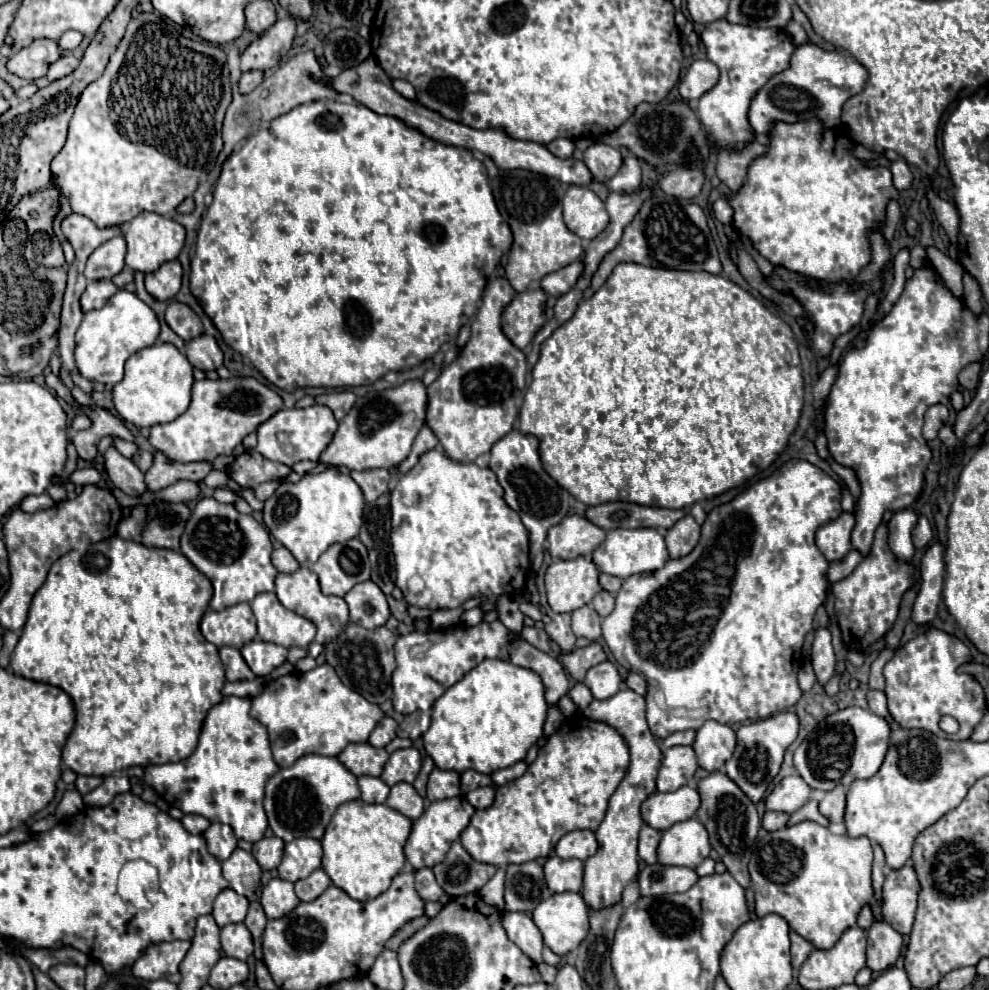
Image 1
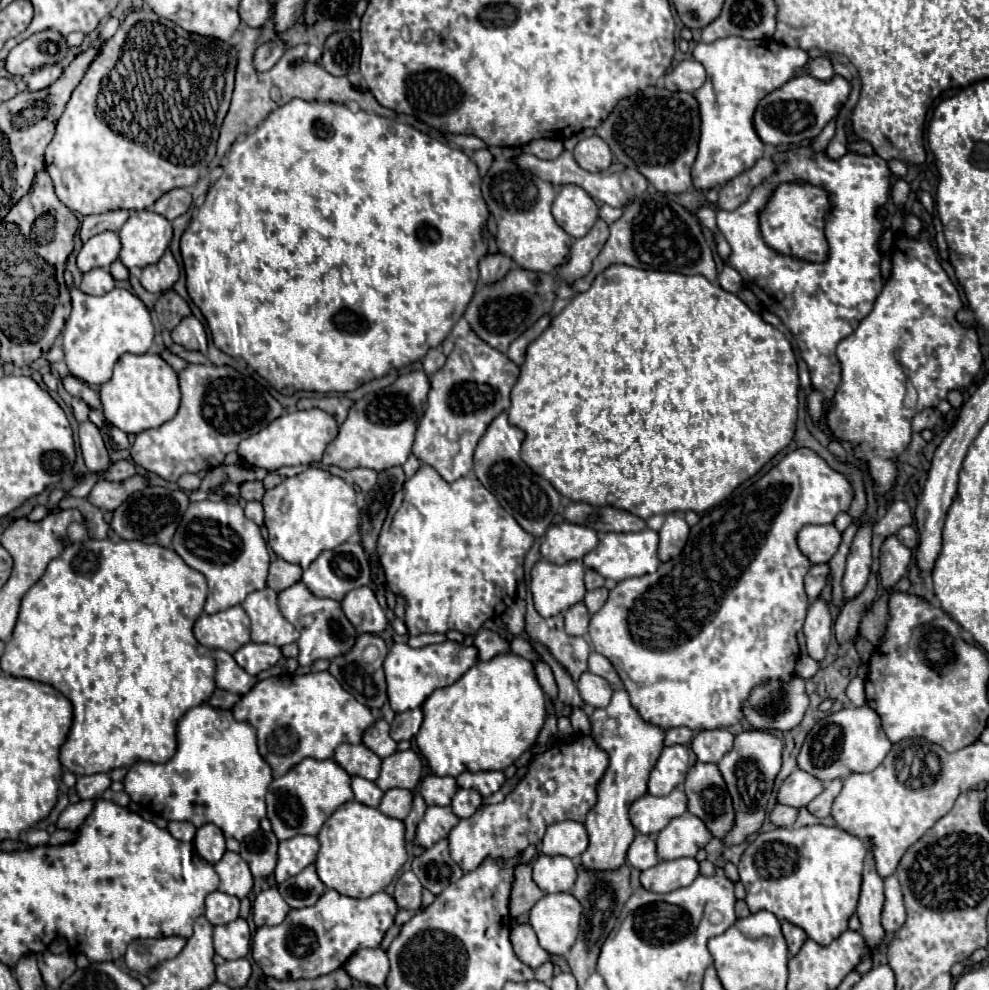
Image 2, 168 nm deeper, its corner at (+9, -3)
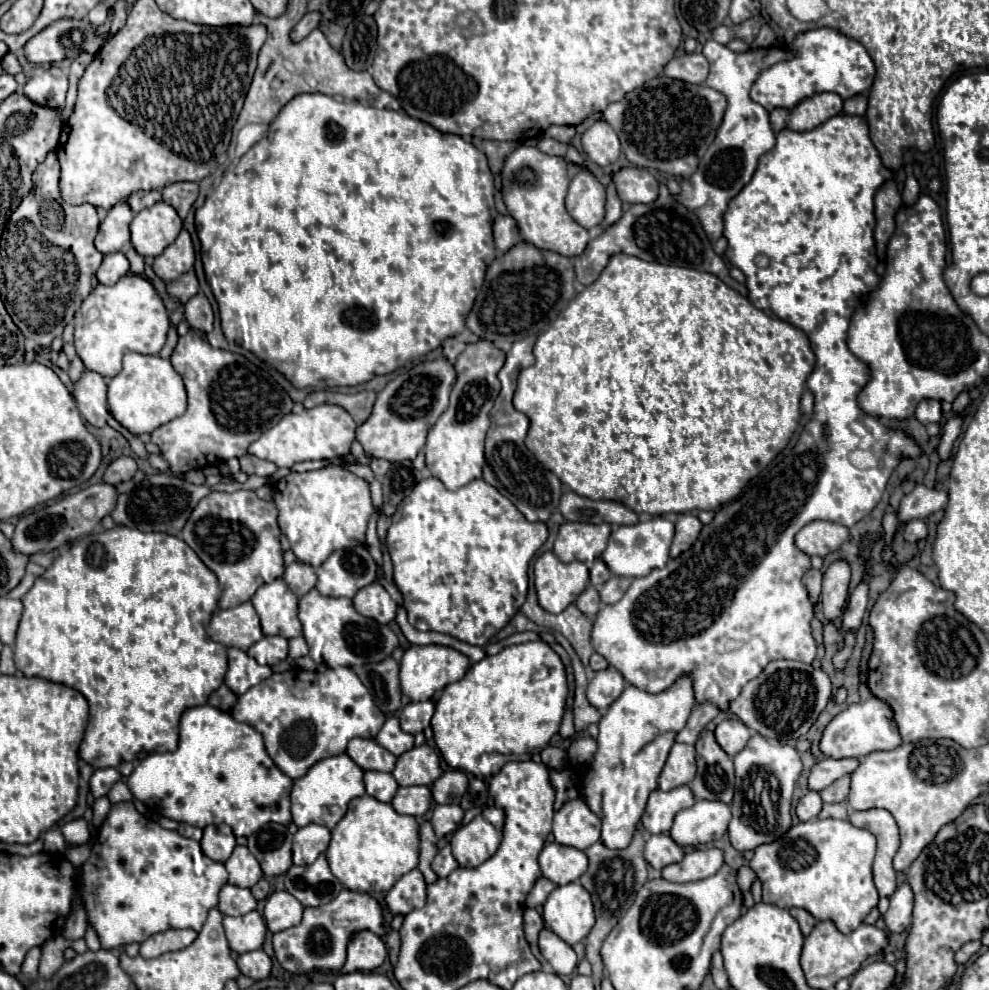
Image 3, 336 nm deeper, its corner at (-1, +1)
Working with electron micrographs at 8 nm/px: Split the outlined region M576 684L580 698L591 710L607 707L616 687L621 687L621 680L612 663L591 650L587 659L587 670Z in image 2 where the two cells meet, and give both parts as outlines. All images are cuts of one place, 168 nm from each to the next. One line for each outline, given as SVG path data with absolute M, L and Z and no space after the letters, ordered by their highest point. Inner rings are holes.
M591 650L587 659L587 670L590 671L590 673L594 673L594 675L604 677L613 687L621 687L620 676L617 675L612 663L610 663L606 657L593 650Z
M588 670L582 673L576 684L580 698L590 710L607 707L616 690L604 677L594 675Z

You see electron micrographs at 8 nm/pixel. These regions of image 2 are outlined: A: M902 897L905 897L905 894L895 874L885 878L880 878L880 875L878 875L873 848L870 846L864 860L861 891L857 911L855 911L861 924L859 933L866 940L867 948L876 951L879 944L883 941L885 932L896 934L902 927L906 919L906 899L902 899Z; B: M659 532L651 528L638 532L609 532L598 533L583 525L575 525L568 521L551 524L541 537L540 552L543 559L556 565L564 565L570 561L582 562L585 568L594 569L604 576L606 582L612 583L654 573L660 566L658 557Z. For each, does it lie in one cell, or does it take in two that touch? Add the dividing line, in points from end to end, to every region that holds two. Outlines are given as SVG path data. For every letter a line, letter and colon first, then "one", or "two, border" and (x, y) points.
A: two, border (883, 878), (884, 900), (880, 924), (884, 932)
B: two, border (600, 533), (596, 545), (582, 558), (582, 561)

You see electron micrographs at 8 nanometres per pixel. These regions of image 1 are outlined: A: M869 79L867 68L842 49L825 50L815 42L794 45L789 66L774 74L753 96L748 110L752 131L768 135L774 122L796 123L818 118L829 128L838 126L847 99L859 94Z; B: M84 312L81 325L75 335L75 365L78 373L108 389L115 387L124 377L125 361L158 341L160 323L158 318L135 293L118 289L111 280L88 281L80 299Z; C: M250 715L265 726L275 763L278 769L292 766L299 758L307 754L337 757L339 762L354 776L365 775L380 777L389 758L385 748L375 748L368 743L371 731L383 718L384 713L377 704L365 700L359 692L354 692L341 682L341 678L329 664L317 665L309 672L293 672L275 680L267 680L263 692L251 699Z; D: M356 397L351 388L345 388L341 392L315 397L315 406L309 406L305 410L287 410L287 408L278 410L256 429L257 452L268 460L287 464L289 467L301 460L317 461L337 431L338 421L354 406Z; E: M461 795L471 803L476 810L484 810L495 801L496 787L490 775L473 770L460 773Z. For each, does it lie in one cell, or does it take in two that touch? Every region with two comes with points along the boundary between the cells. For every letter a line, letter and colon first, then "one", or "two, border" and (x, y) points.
A: one
B: two, border (118, 289), (100, 308), (84, 312)
C: two, border (367, 742), (349, 743), (335, 756)
D: two, border (316, 403), (326, 405), (337, 421)
E: two, border (493, 786), (489, 784), (482, 785), (465, 795)

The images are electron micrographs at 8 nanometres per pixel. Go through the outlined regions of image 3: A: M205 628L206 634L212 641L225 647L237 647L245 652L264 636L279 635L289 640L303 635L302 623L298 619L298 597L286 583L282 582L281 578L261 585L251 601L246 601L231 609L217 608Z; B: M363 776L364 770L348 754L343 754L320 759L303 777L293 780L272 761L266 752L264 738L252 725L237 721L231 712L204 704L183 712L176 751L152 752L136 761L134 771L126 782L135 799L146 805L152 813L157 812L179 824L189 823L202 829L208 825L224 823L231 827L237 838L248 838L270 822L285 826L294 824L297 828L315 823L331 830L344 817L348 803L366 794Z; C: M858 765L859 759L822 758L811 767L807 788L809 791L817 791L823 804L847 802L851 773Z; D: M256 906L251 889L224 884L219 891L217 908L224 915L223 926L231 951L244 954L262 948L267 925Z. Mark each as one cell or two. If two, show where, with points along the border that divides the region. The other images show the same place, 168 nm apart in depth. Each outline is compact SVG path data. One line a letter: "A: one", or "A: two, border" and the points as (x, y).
A: two, border (250, 602), (253, 604), (258, 615), (261, 632), (264, 635)
B: two, border (293, 780), (288, 793), (291, 823)
C: two, border (850, 774), (844, 774), (837, 778), (820, 793)
D: two, border (254, 910), (252, 909), (244, 914), (224, 916)

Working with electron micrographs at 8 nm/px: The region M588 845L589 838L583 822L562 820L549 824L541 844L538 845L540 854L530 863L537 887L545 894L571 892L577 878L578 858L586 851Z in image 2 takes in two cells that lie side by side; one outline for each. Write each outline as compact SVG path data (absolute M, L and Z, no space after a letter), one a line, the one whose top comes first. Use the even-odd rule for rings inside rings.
M562 820L547 826L542 842L538 846L539 852L543 855L563 855L578 861L588 845L589 838L583 822Z
M539 854L531 861L533 879L545 894L571 892L577 878L578 861L563 855Z

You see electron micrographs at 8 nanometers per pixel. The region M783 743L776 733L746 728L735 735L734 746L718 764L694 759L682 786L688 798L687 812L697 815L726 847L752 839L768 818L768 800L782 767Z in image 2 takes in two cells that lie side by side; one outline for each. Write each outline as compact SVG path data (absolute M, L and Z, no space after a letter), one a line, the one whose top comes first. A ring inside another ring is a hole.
M746 728L735 735L734 746L717 764L732 798L735 816L734 825L722 840L726 847L740 845L752 839L768 818L768 800L774 789L774 782L782 767L783 743L776 733Z
M694 759L690 763L682 789L688 798L687 812L700 817L705 826L708 826L708 830L712 832L713 838L724 840L724 836L734 825L735 811L731 795L728 793L726 782L724 782L717 764L704 763Z

